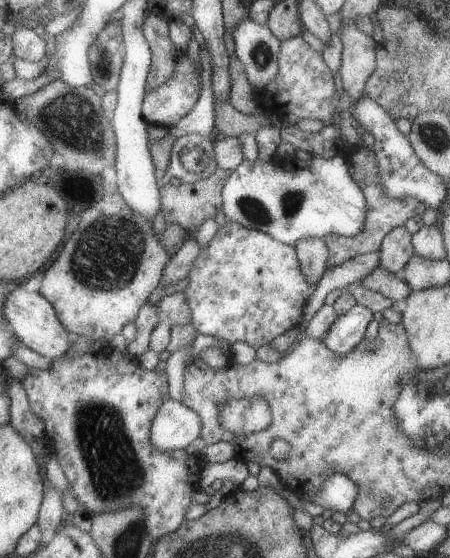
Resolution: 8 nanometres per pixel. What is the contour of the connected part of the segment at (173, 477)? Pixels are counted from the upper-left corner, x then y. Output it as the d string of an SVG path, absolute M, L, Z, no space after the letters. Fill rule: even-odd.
M93 349L72 358L65 352L50 360L51 364L43 370L29 369L18 381L26 392L33 414L43 422L49 454L53 453L58 460L78 508L91 518L99 512L139 506L143 510L145 532L156 540L176 531L185 519L185 512L192 505L191 494L198 488L202 461L184 449L159 452L151 446L149 428L152 418L163 400L168 399L166 376L149 367L147 362L133 362L126 349L111 349L107 355Z

